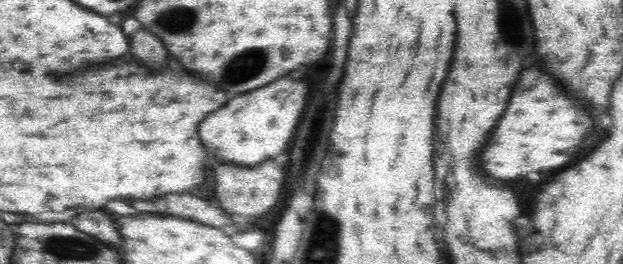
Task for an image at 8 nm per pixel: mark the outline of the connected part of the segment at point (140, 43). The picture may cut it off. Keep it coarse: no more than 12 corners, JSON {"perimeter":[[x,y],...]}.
{"perimeter":[[138,28],[130,52],[146,66],[168,64],[168,50],[156,34]]}

